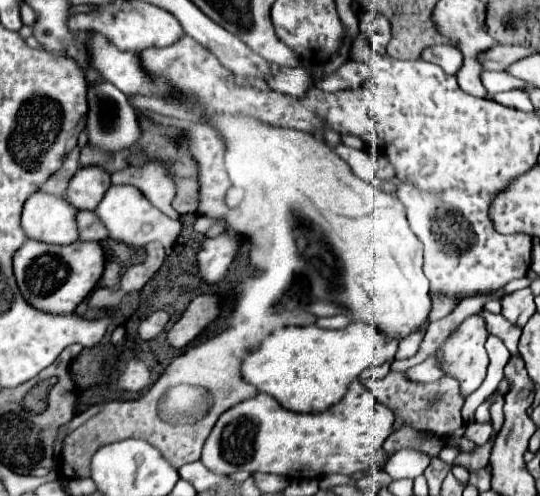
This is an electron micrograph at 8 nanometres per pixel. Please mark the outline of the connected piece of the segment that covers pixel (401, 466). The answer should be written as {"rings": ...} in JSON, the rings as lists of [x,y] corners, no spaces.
{"rings":[[[405,448],[395,452],[389,462],[385,464],[385,472],[397,480],[397,478],[417,478],[423,474],[423,470],[429,466],[431,456],[413,448]]]}

